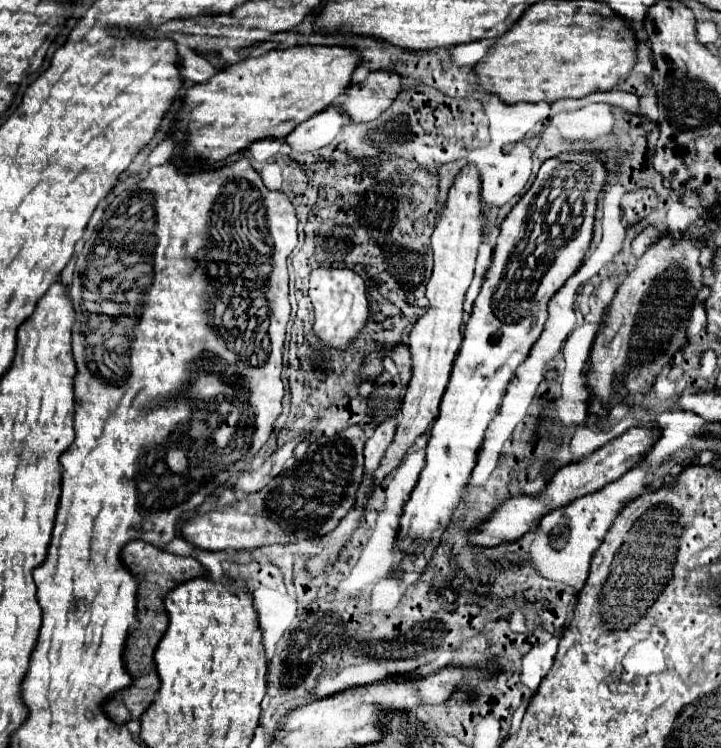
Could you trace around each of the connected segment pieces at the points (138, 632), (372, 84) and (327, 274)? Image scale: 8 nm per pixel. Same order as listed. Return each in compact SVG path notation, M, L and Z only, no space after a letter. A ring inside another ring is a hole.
M130 541L122 551L120 559L124 567L138 579L138 593L136 593L136 619L138 627L130 631L126 645L124 645L124 665L128 675L132 677L132 683L128 689L118 691L114 699L108 699L104 703L104 713L108 715L110 721L122 725L132 719L140 719L140 715L146 711L146 707L154 701L156 691L160 687L160 679L154 667L154 651L156 645L162 639L162 633L166 633L168 627L168 615L164 609L164 595L174 589L176 585L206 575L206 569L192 557L176 557L172 553L166 553L150 543L144 541ZM156 559L156 561L154 561Z
M370 73L362 83L346 91L346 99L340 109L350 117L352 123L368 123L378 119L398 95L398 77L388 77L388 73Z
M316 269L310 273L310 299L316 311L314 329L318 337L332 347L344 351L364 329L370 315L364 279L352 269Z

